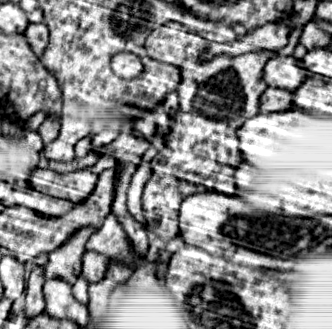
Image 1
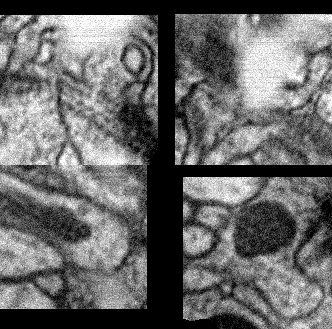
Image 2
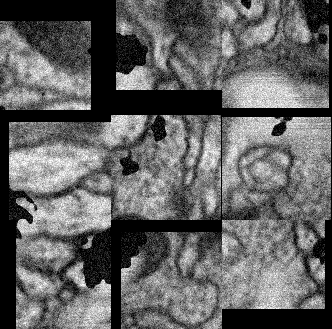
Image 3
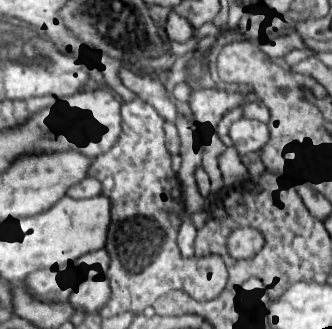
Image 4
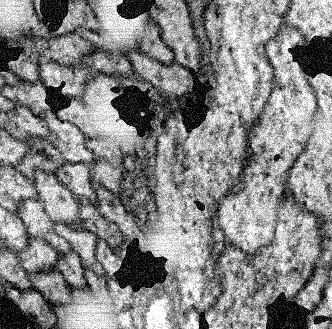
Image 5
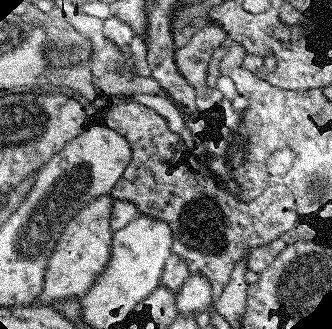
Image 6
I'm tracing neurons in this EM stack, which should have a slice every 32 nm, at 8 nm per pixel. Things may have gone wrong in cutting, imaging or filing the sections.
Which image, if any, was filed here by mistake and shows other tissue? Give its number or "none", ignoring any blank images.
5

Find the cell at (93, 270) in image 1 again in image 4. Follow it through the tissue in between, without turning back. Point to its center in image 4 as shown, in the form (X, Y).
(179, 29)

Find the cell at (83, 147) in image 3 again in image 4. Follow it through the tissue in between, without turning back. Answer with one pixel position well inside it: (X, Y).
(35, 184)

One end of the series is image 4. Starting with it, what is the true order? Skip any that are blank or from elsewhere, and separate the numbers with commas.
4, 3, 2, 6, 1

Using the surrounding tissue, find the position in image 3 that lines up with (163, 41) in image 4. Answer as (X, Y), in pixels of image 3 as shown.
(218, 33)

